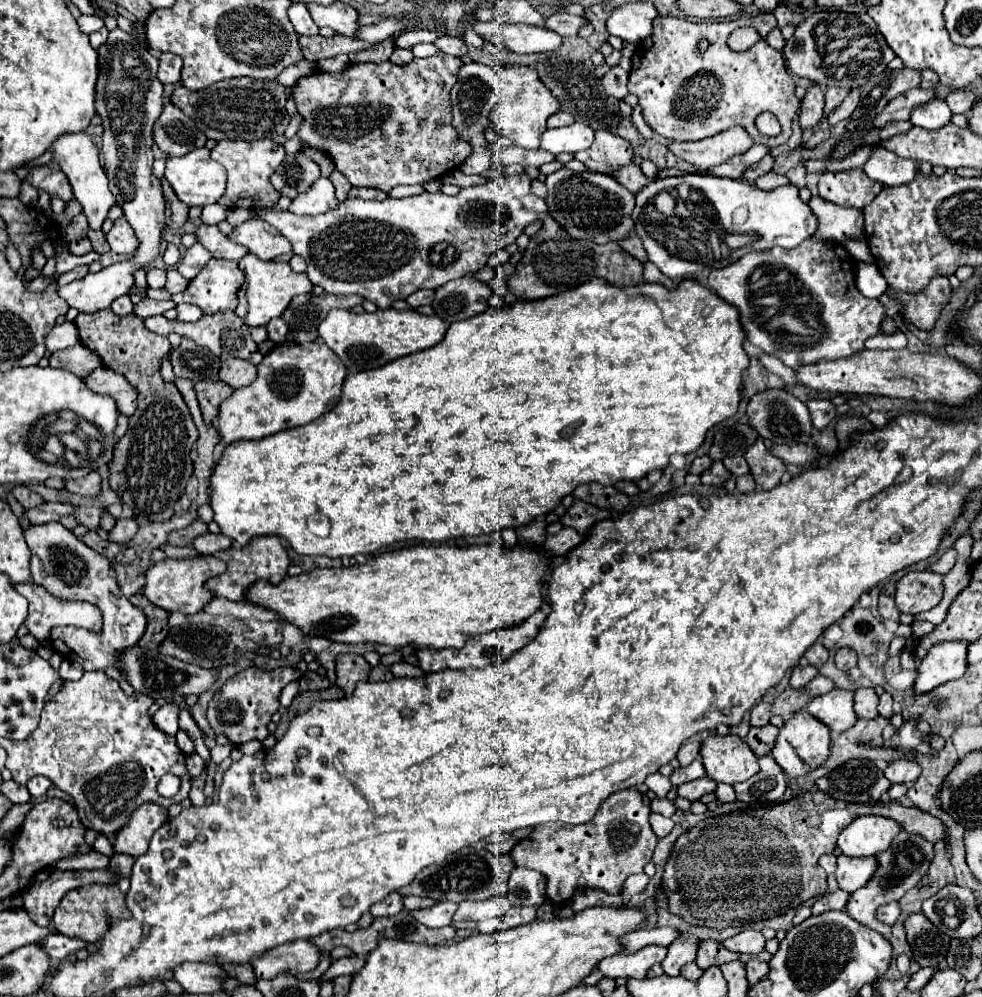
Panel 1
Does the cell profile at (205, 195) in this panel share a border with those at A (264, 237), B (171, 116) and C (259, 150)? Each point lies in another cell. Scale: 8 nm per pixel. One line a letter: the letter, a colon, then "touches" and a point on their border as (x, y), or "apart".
A: apart
B: touches (186, 153)
C: touches (225, 173)

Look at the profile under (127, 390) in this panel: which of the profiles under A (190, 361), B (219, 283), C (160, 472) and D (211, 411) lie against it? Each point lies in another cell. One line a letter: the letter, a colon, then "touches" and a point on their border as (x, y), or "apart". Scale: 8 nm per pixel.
A: apart
B: apart
C: touches (128, 381)
D: apart

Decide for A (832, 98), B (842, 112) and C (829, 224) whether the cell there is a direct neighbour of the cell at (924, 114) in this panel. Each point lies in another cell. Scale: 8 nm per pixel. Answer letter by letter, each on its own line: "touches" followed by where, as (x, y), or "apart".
A: apart
B: apart
C: apart

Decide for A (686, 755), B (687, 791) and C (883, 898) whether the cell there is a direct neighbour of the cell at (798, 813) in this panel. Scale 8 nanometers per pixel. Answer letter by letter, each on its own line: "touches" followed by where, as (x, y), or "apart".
A: apart
B: apart
C: touches (918, 835)

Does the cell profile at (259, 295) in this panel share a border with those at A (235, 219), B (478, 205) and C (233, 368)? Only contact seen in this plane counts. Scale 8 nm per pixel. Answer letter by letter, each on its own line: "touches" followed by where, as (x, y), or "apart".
A: apart
B: touches (309, 279)
C: apart

